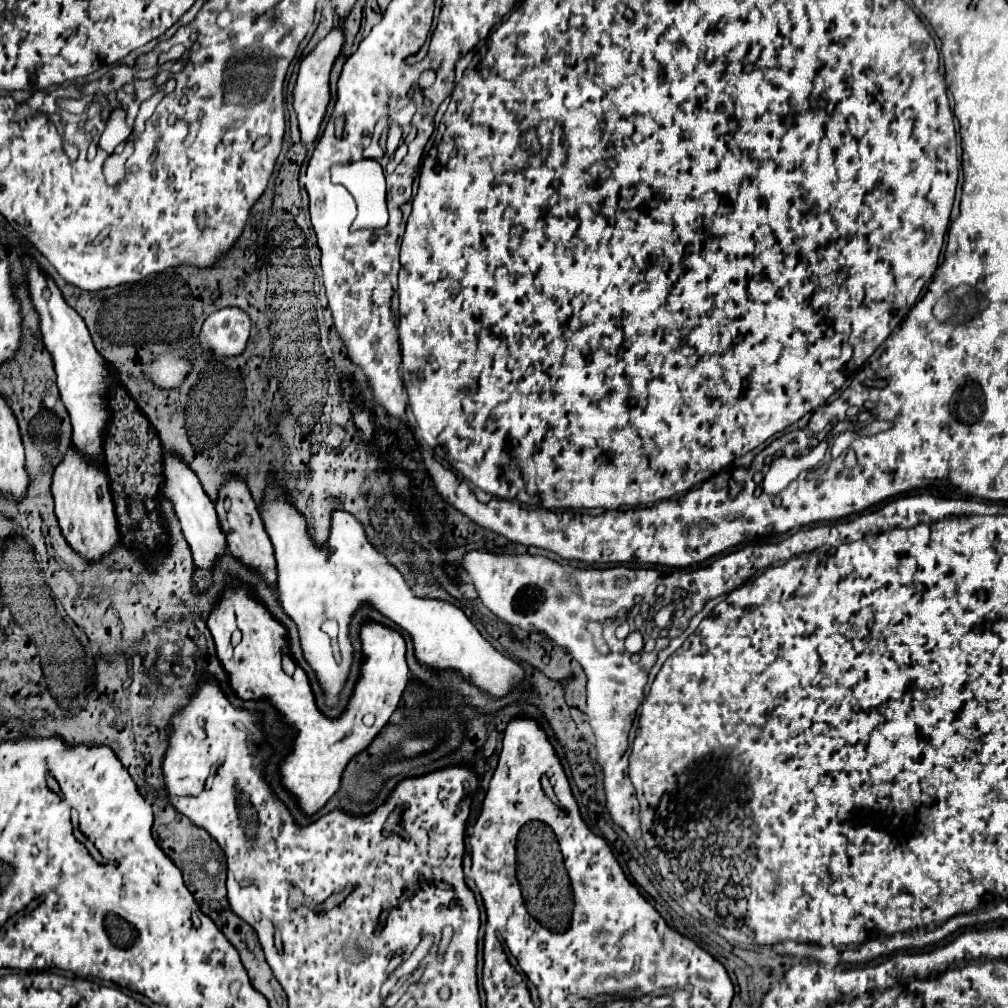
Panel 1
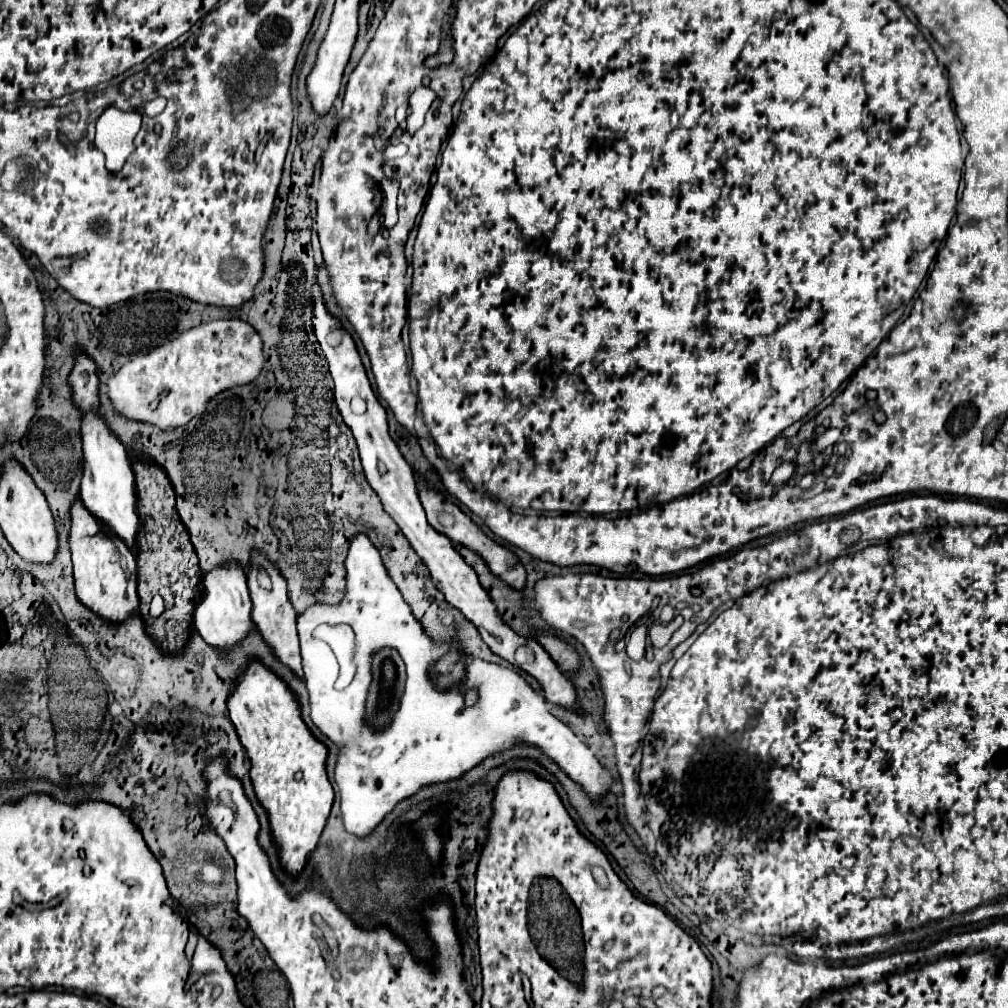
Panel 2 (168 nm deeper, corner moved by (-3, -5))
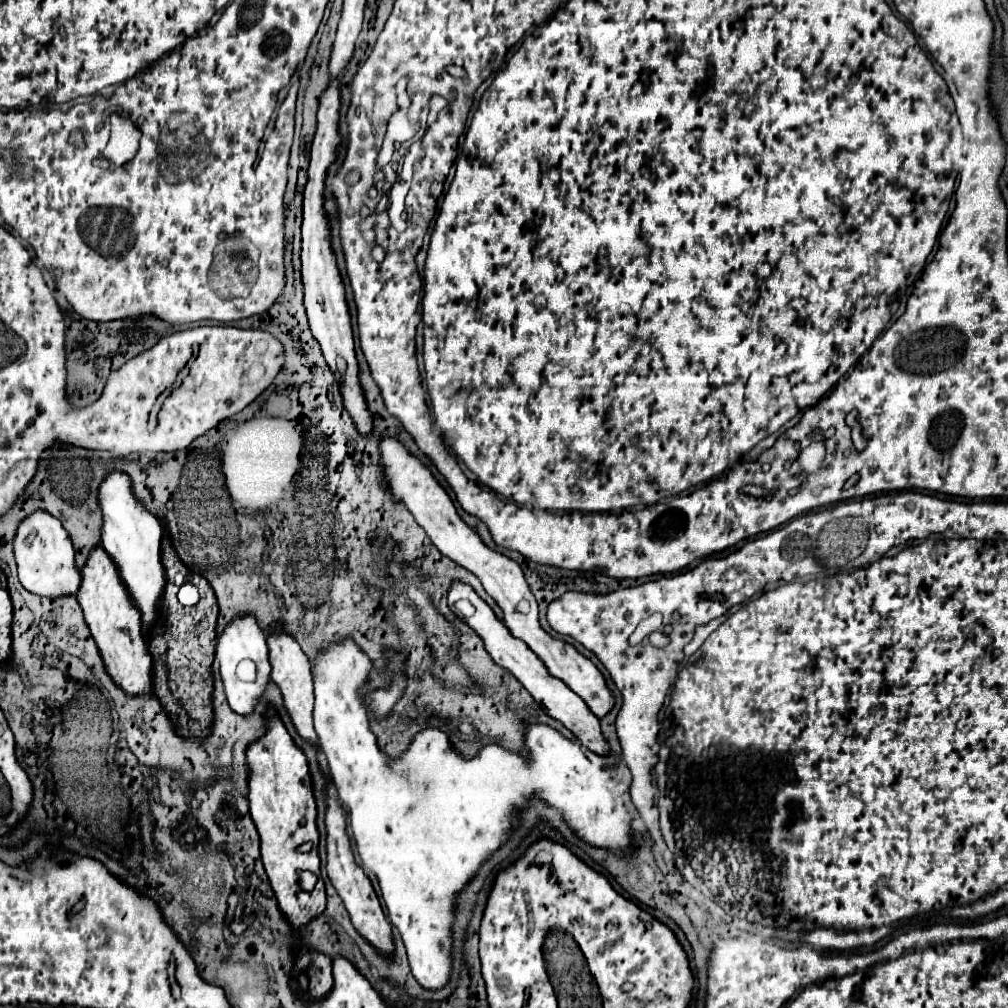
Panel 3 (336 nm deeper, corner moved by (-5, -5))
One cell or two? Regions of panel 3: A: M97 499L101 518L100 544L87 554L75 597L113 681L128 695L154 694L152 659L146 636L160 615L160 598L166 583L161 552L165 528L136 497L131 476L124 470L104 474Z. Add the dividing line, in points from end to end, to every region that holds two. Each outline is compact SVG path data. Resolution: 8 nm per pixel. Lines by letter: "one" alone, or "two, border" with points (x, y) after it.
A: two, border (99, 544), (117, 566), (122, 582), (139, 609), (141, 629), (145, 636)

